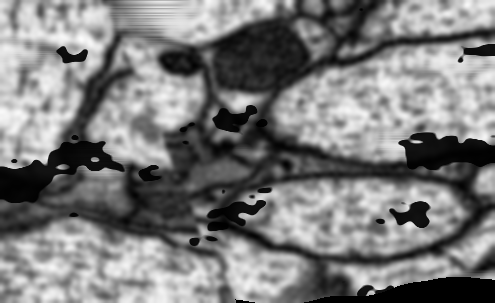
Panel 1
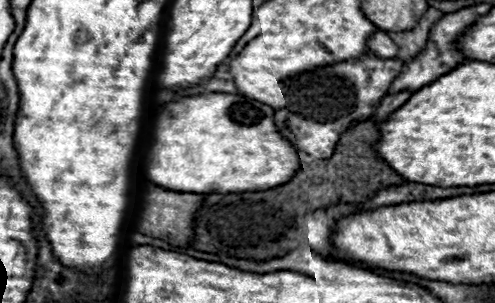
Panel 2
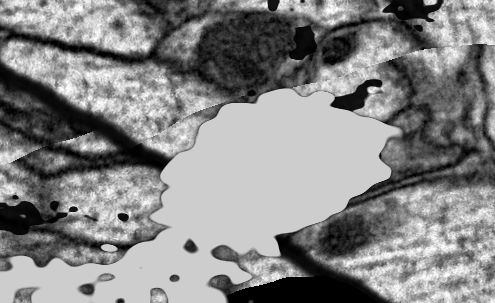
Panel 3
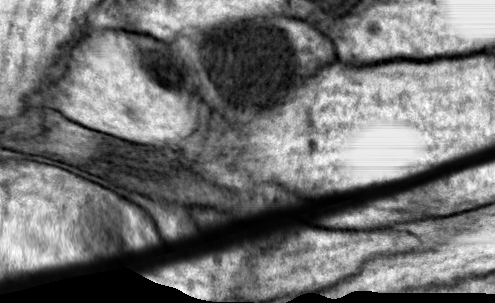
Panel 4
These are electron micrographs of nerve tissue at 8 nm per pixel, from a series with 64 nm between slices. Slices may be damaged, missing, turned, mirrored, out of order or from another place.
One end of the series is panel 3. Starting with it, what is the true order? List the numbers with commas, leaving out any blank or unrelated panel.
3, 4, 1, 2

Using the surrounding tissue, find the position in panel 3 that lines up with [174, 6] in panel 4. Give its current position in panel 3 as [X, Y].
[315, 0]

